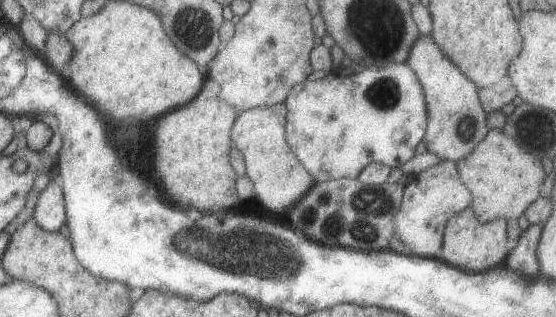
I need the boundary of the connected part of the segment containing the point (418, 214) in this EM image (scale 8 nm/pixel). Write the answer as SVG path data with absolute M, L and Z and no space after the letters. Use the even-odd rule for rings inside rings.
M442 161L420 173L413 173L403 190L403 199L394 215L396 236L421 257L439 258L443 247L443 234L449 218L471 206L472 195L462 182L457 164Z

